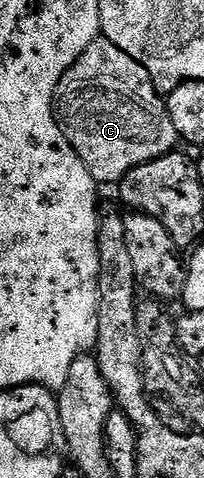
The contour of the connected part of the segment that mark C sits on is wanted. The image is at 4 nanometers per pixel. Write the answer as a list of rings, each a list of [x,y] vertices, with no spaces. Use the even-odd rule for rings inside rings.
[[[97,38],[85,53],[61,77],[55,90],[55,120],[63,131],[69,145],[81,157],[85,169],[95,178],[96,184],[118,184],[120,179],[129,173],[129,169],[137,169],[137,165],[145,165],[162,155],[176,150],[180,142],[177,129],[167,112],[167,100],[155,88],[149,73],[129,53],[117,49],[105,38]]]

